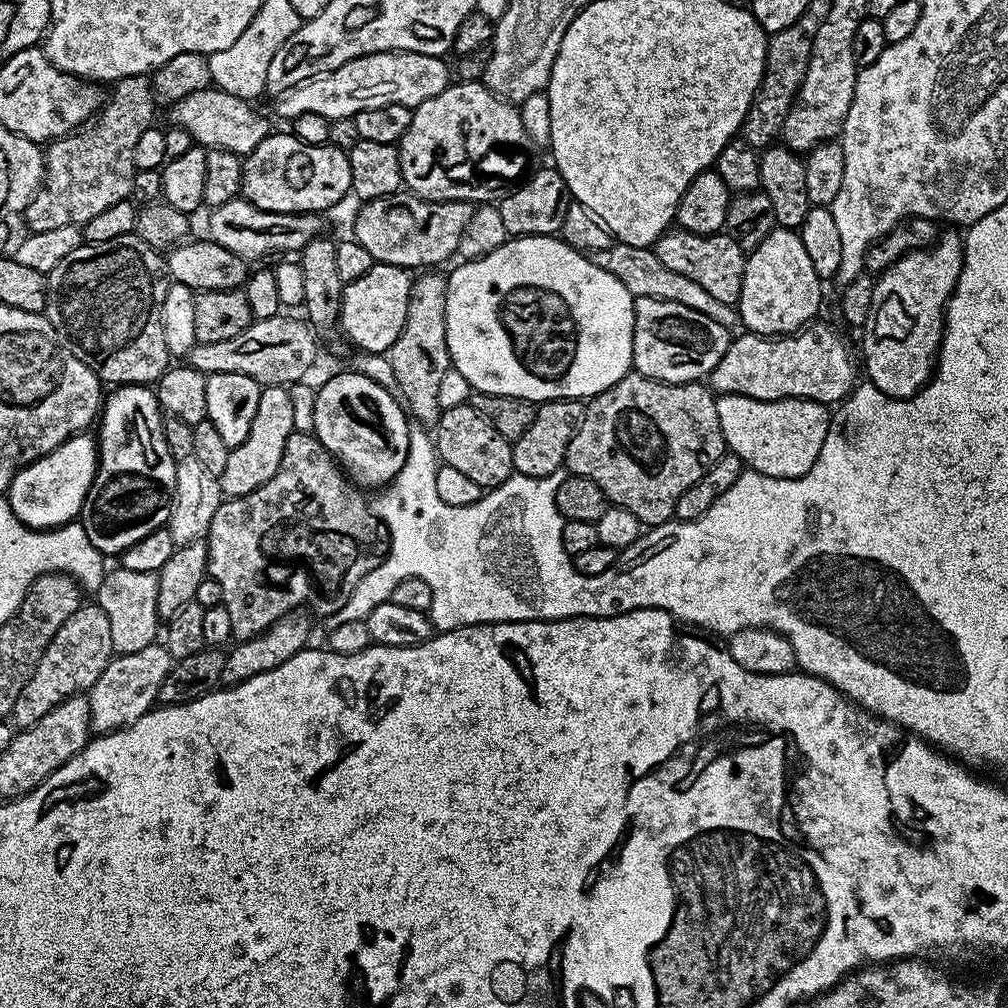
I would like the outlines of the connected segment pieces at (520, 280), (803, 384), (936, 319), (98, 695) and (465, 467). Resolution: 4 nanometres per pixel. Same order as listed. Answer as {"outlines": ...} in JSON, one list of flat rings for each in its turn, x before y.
{"outlines":[[[555,235,517,236,515,238,505,239,505,241,505,244,499,245,497,243,490,254,479,256,477,260,466,260,457,263,457,268,454,269,452,273,447,273,446,276,448,282,448,293,446,294,446,342,448,343,450,354,452,355,452,368,455,369,455,371,460,371,461,378,476,392,485,392,486,394,494,394,495,396,513,396,514,398,522,398,523,400,543,402,546,400,583,401,585,398,594,397,602,390,614,386,614,382,618,382,623,376,627,376,632,368,632,335,634,334,634,310,632,306,634,301,631,293,626,290,626,286,624,286,618,278,614,277,613,274,607,273,606,270,599,269,598,266,594,266,594,263,589,260,589,257,585,255,583,251,577,251]],[[813,322,803,330,786,336,758,336,750,331,745,331,744,336,737,335,722,362,718,362,706,378,708,387,720,396,745,396,755,400,813,400,825,406,839,405,851,396,858,383,858,364,852,361,847,342,830,325,820,323]],[[959,235,944,236,933,248,924,246,919,250,909,252,908,255,902,257,898,263,893,264,887,272,883,273,883,275,876,280,872,316,868,319,868,325,862,329,862,336,864,336,864,364,862,360,862,368,863,371,864,368,868,371,867,379,870,383,873,384,879,392,886,394,892,400,908,400,911,396,917,396,921,388,931,380,934,365,940,351,940,340,944,337,944,325,948,315,948,300,951,299,953,292,956,291,956,284,960,281,960,272,962,269,964,269,964,246,961,237]],[[163,643,146,646,146,650,134,650,134,654,121,656,116,654,102,671,102,676,87,690,90,714,88,723,96,734,117,732,120,728,129,728,138,718,151,712,157,703,156,694,166,674,172,669,174,659]],[[471,403,456,404,453,408,445,407,439,413,440,421,436,424,434,447,437,457,446,466,454,466,466,478,478,482,481,490,497,488,502,482,512,477,512,441,502,438,482,414]]]}

